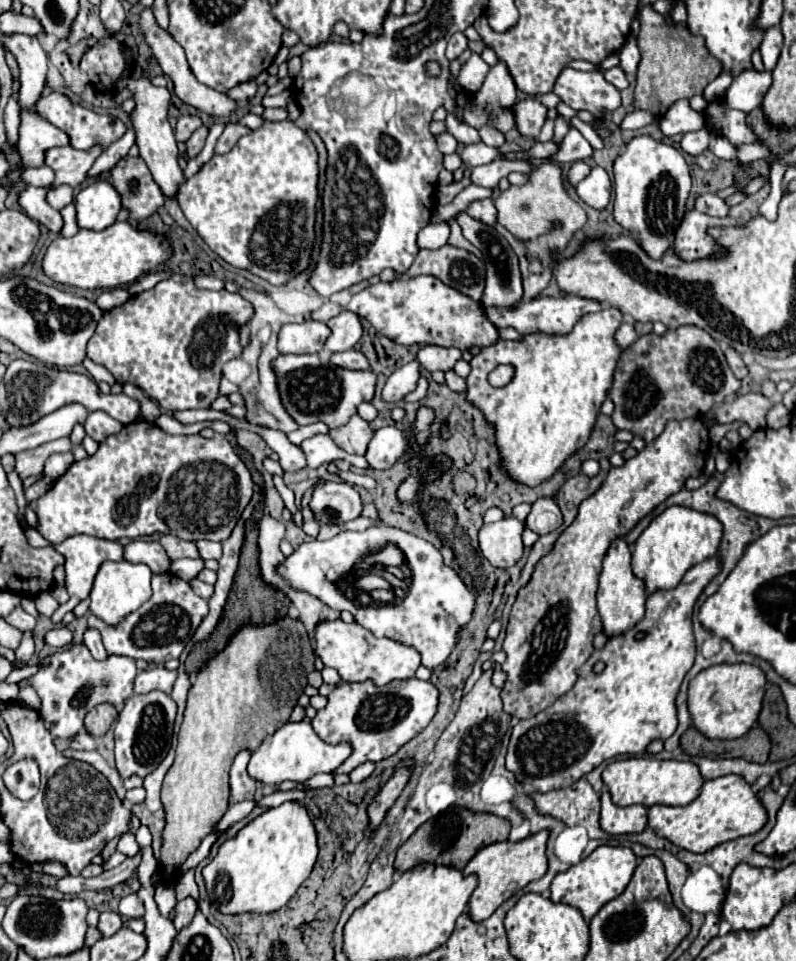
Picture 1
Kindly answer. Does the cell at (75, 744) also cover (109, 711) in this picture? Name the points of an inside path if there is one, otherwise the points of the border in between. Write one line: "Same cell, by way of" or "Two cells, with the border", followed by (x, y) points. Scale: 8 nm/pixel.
Two cells, with the border (85, 729), (86, 732), (88, 732), (90, 736), (95, 737), (96, 740)

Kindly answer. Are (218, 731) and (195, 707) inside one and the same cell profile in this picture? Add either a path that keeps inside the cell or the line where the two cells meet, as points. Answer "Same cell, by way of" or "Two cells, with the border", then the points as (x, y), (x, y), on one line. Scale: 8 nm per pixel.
Same cell, by way of (205, 718)

